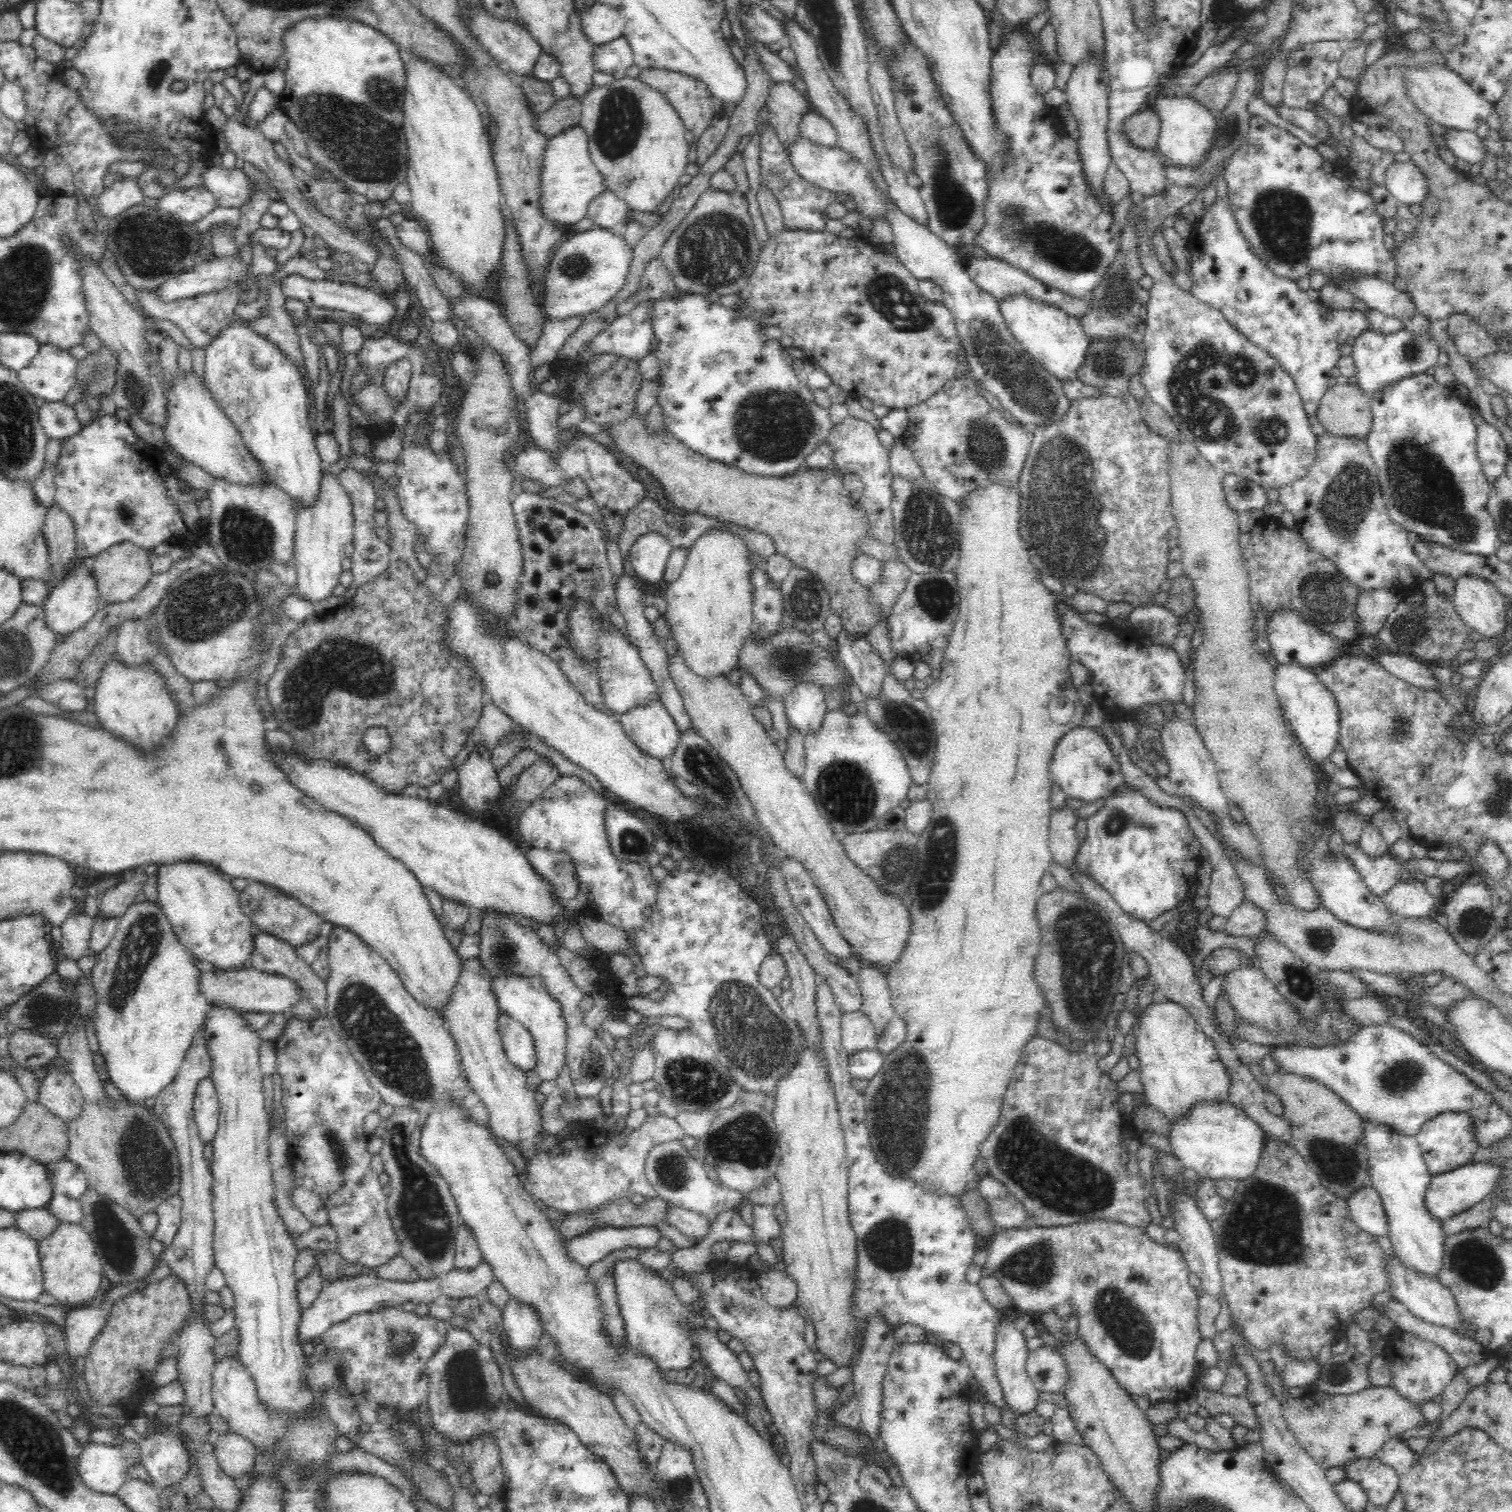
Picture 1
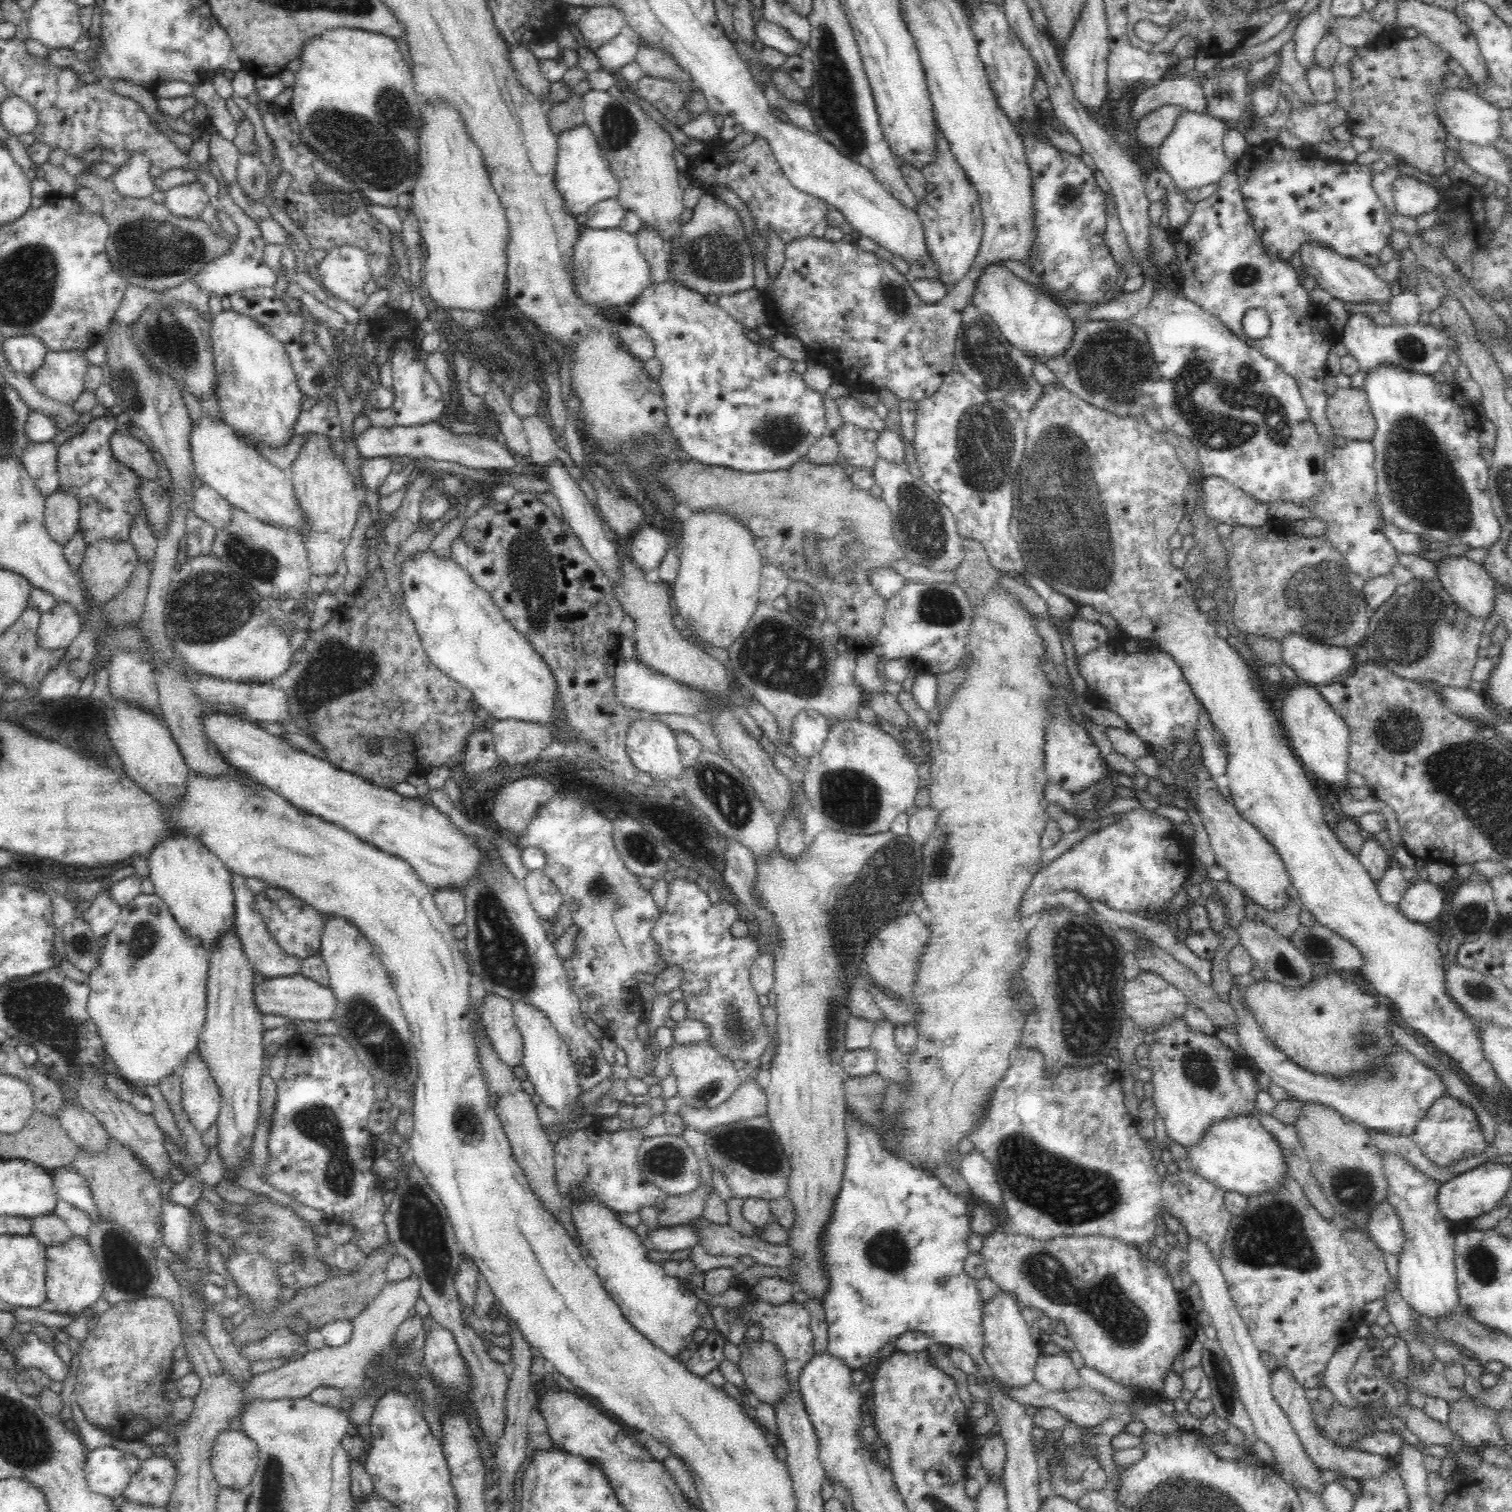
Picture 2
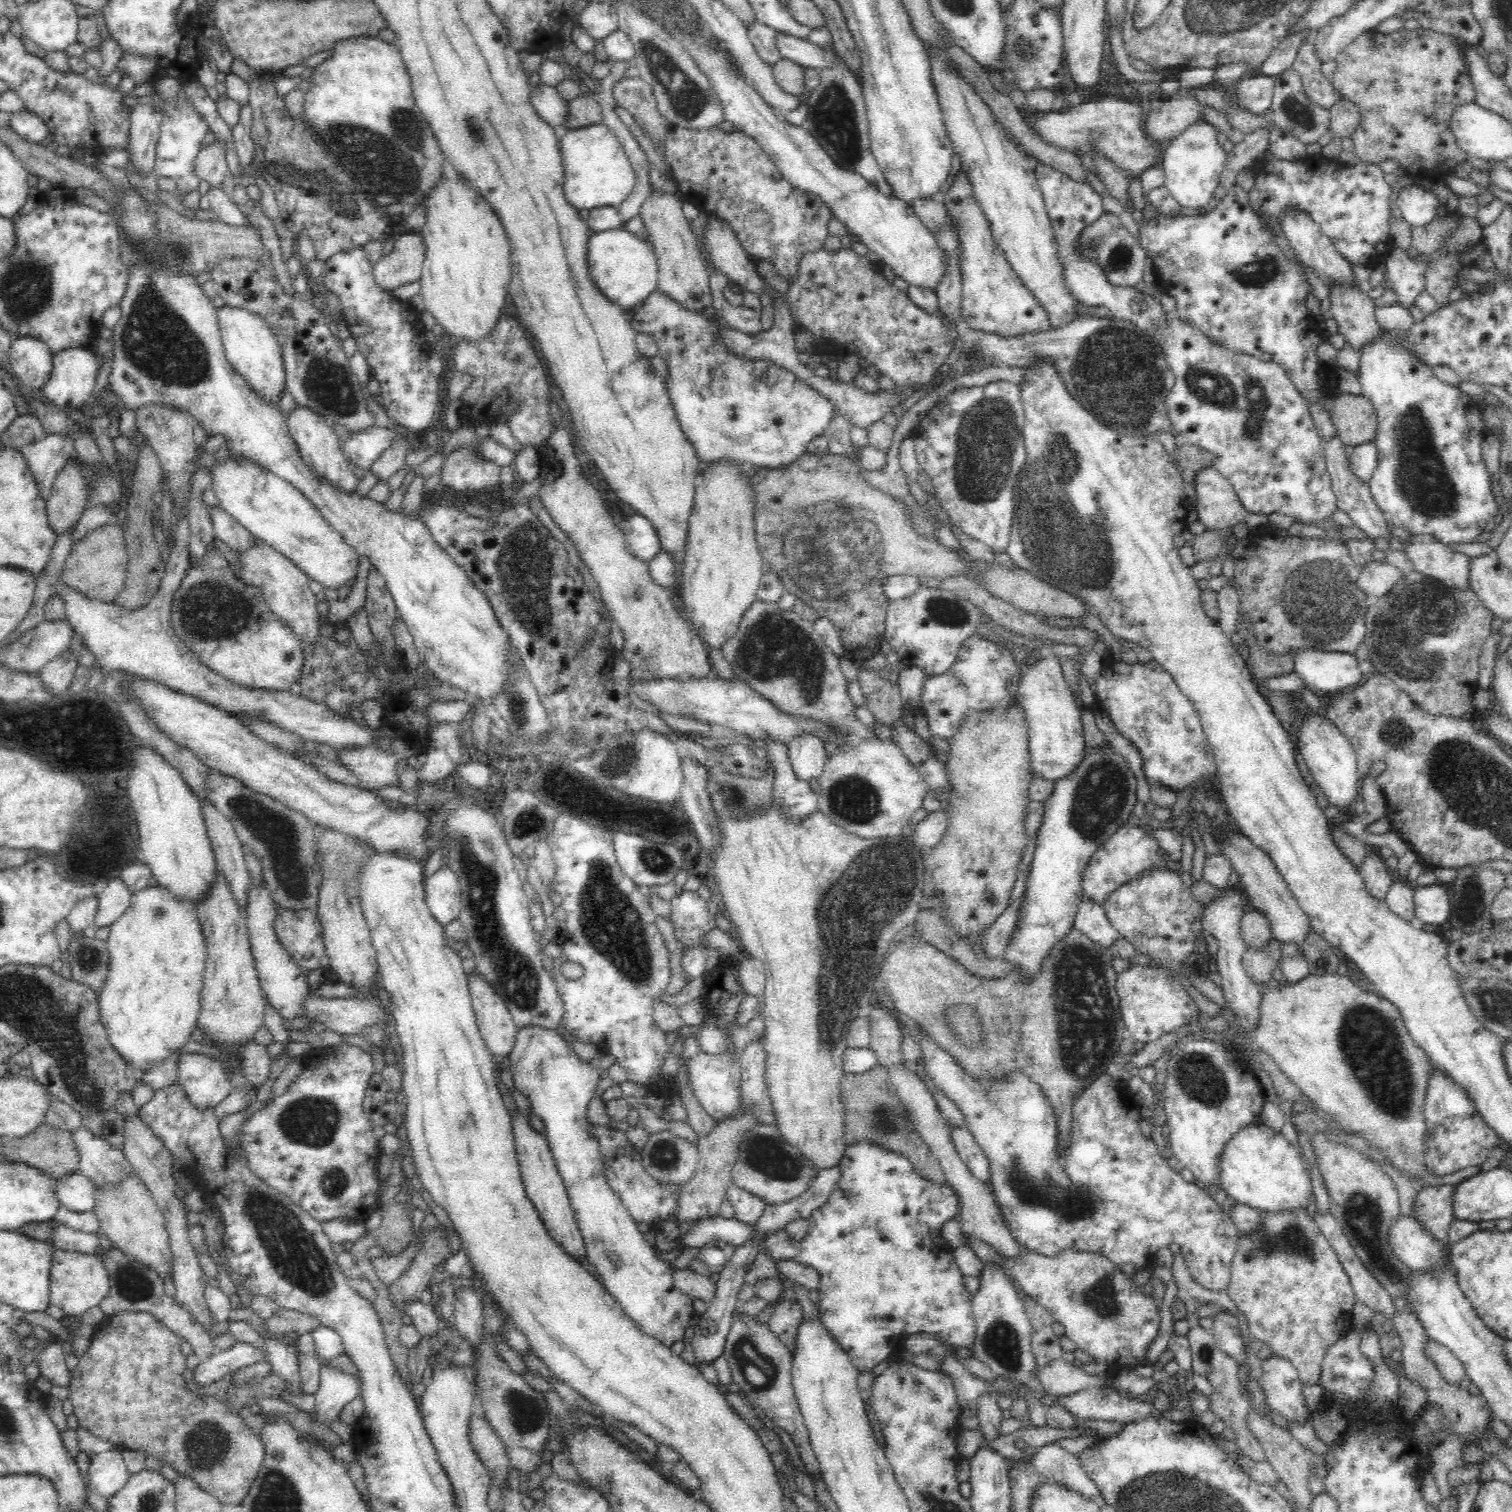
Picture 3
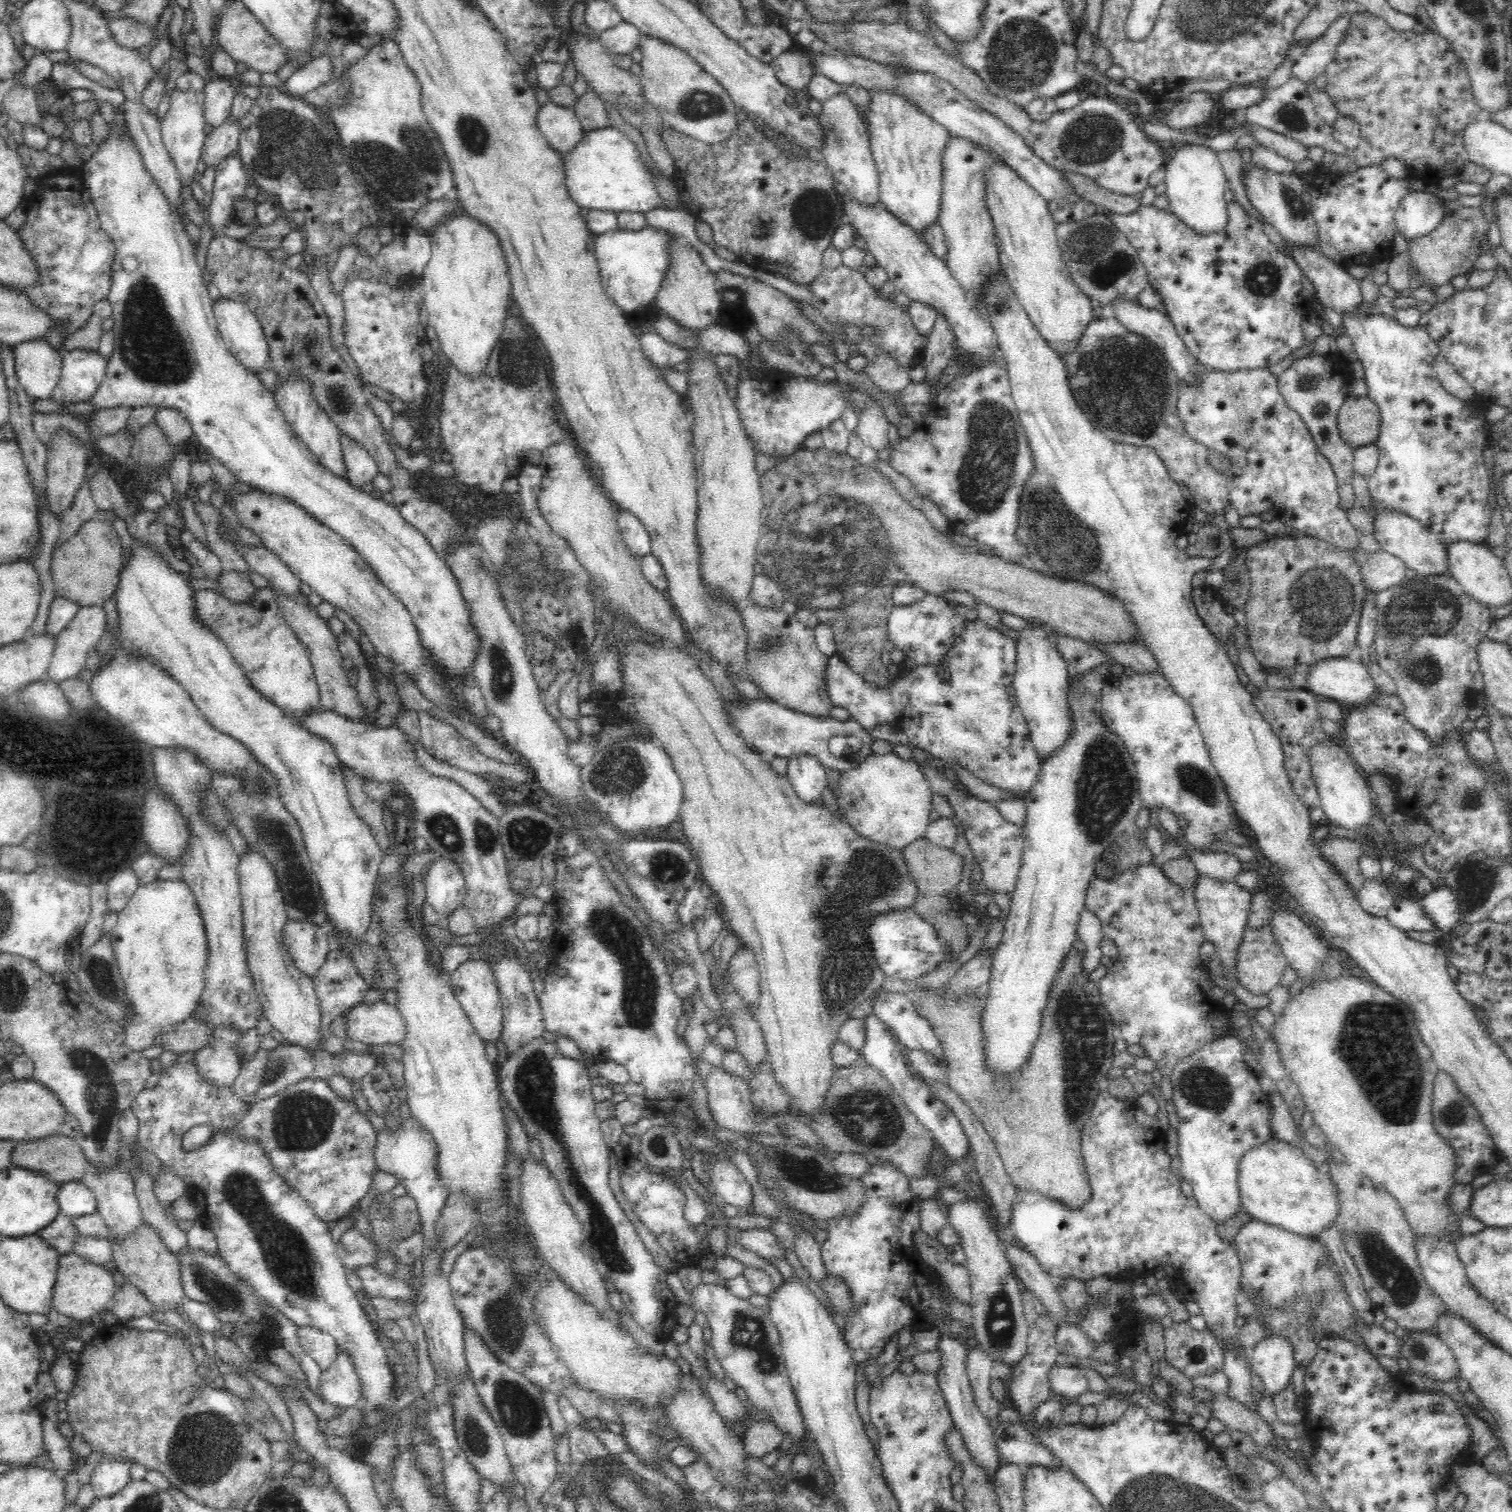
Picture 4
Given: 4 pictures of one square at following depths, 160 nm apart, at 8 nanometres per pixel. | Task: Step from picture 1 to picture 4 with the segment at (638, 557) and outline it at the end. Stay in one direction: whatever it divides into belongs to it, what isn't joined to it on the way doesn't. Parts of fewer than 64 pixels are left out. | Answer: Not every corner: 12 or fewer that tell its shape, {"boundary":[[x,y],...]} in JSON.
{"boundary":[[624,510],[615,517],[626,548],[639,558],[650,553],[650,536]]}

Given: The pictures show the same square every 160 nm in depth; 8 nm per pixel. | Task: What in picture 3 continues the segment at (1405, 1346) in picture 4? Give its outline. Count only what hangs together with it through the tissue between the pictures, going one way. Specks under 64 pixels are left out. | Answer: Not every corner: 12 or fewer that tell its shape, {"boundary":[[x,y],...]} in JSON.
{"boundary":[[1428,1339],[1425,1354],[1440,1377],[1458,1386],[1466,1378],[1460,1360]]}

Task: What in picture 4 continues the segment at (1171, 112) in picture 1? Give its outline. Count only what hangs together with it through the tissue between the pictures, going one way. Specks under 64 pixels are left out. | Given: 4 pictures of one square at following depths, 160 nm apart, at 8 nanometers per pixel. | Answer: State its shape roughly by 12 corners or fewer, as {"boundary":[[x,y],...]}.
{"boundary":[[1174,147],[1168,211],[1200,235],[1228,222],[1216,152]]}

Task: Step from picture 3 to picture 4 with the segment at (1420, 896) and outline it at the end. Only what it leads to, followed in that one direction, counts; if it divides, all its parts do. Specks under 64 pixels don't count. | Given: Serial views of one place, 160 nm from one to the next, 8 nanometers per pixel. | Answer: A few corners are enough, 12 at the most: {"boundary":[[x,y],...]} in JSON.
{"boundary":[[1451,888],[1432,889],[1420,901],[1437,930],[1461,925]]}

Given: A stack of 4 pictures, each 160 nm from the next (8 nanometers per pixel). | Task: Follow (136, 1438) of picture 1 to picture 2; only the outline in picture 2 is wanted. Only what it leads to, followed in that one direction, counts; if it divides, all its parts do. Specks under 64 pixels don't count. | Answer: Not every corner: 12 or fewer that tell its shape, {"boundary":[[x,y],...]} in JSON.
{"boundary":[[170,1457],[141,1461],[120,1500],[166,1509],[176,1480]]}

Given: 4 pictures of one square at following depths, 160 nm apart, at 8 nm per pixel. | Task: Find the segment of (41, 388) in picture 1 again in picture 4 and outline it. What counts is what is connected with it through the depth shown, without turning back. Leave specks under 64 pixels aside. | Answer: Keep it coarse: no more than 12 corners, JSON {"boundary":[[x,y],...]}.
{"boundary":[[96,350],[63,351],[50,399],[88,401],[106,376]]}

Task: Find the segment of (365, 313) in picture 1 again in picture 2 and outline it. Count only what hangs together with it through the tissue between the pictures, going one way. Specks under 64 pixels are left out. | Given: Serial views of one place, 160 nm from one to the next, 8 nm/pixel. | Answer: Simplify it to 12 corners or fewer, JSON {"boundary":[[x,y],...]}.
{"boundary":[[225,180],[210,200],[233,218],[238,242],[194,277],[206,293],[228,296],[274,287],[256,221],[232,201]]}

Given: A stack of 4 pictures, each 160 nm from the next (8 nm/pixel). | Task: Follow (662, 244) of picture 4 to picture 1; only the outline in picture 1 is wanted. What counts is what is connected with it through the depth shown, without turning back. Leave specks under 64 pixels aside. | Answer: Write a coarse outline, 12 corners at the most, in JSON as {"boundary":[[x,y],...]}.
{"boundary":[[596,226],[558,245],[541,298],[558,321],[624,288],[634,249]]}

